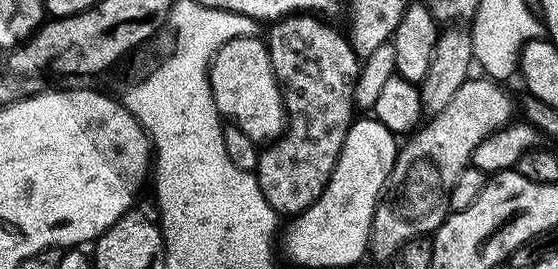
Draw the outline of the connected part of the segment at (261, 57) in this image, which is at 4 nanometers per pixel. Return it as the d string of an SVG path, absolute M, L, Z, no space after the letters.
M262 39L230 40L224 44L209 65L209 91L220 117L224 121L232 120L249 139L262 142L279 139L285 124L283 92L275 79L271 55Z

